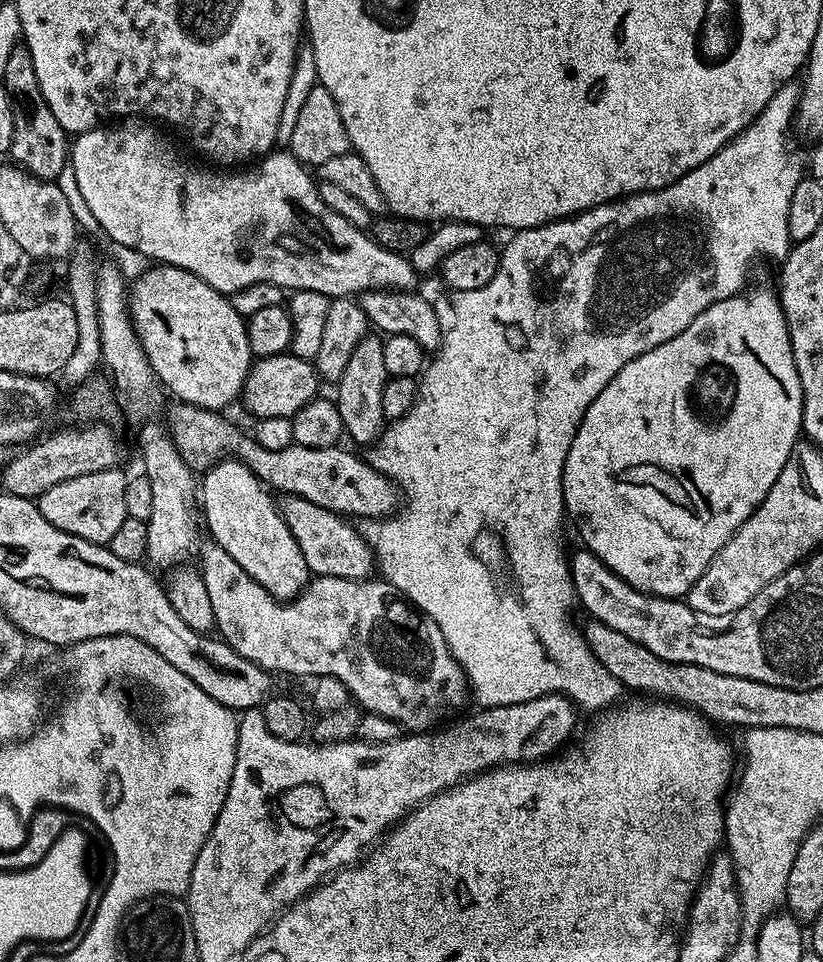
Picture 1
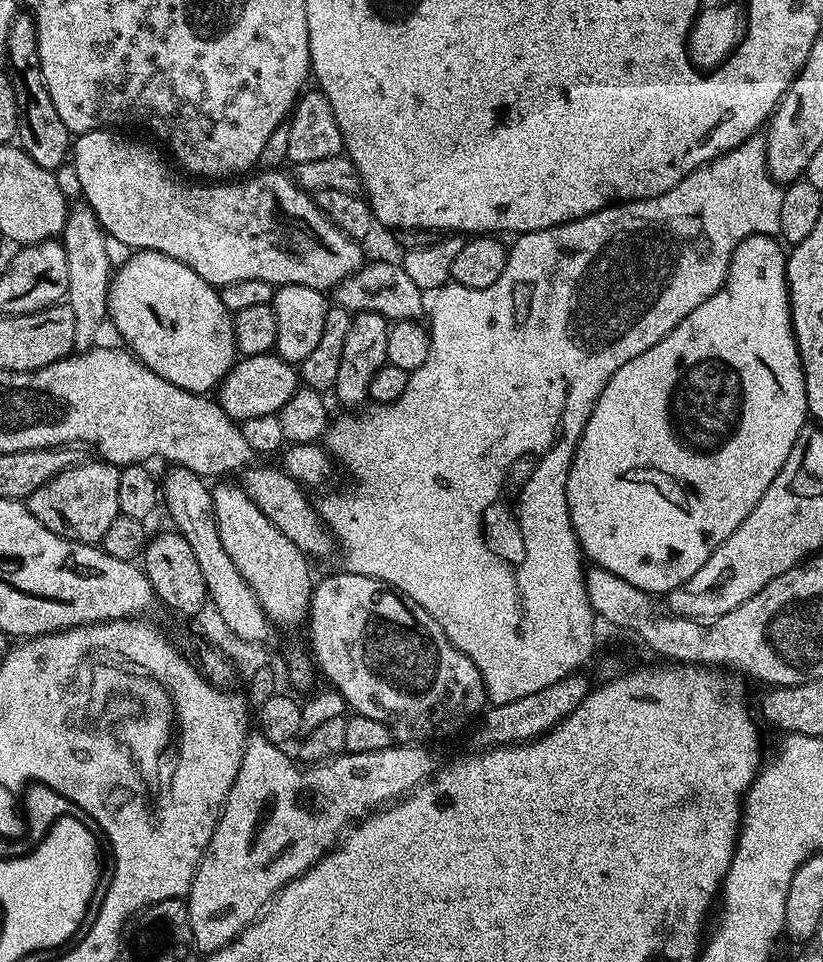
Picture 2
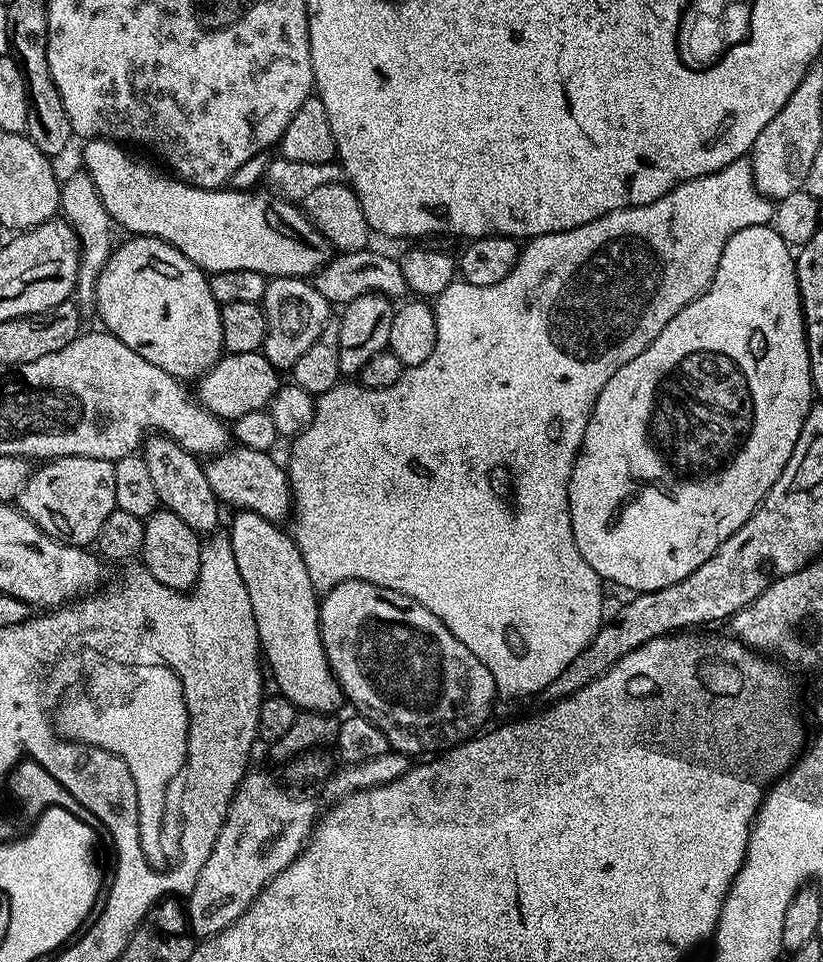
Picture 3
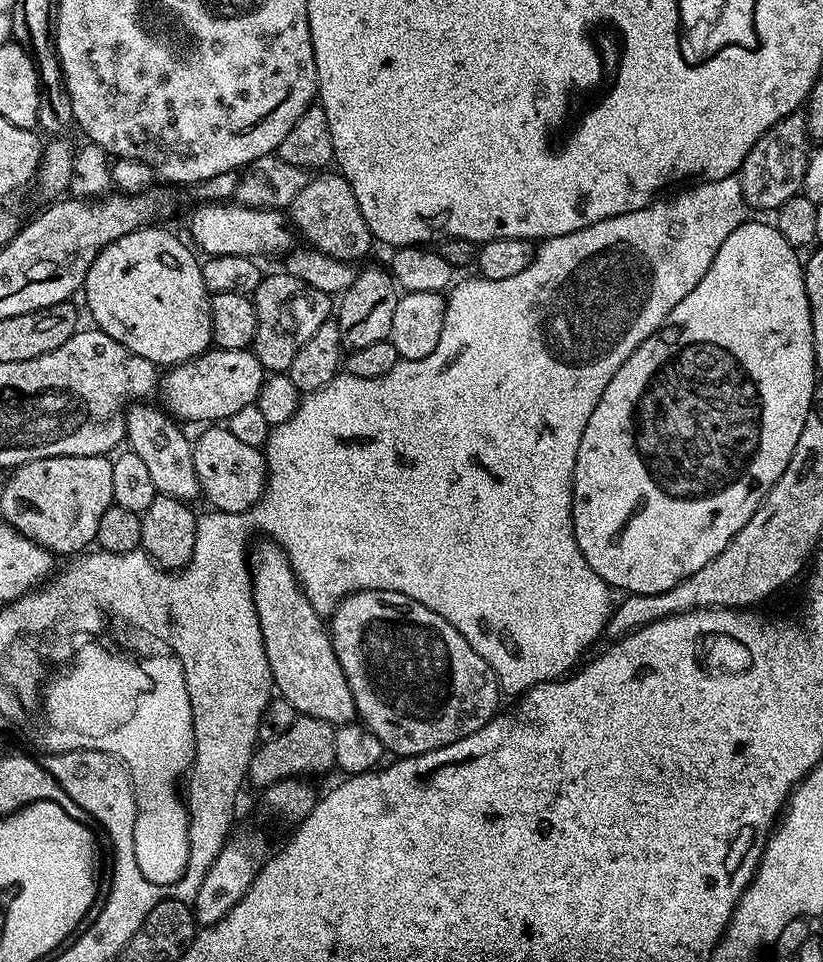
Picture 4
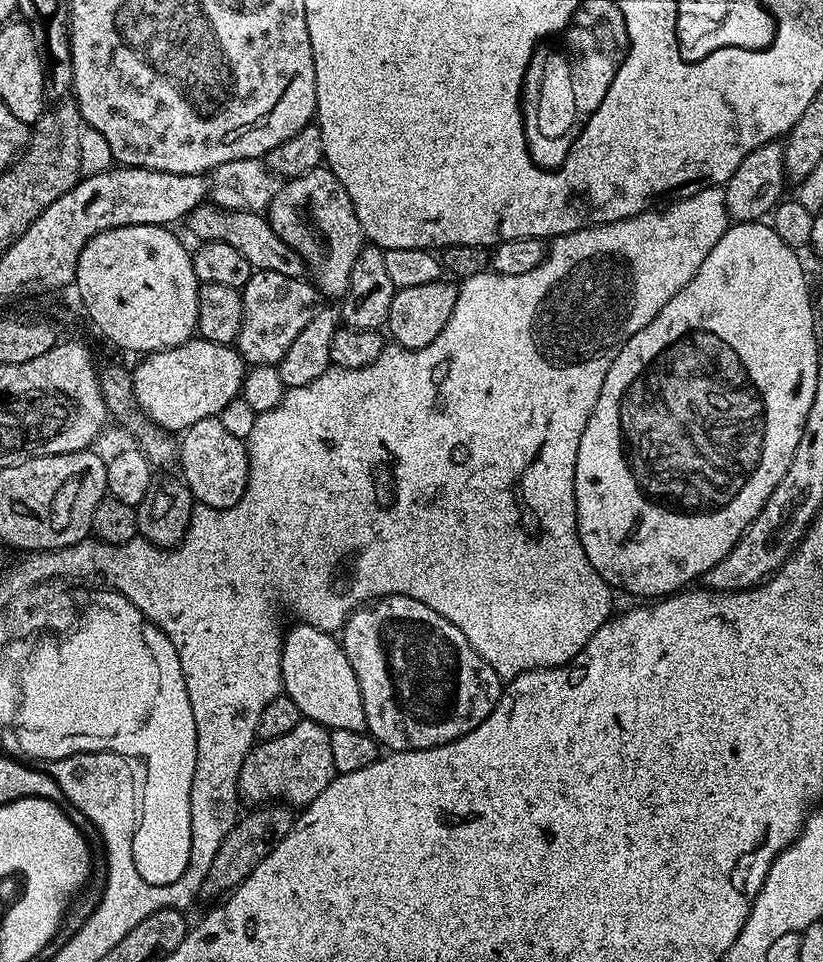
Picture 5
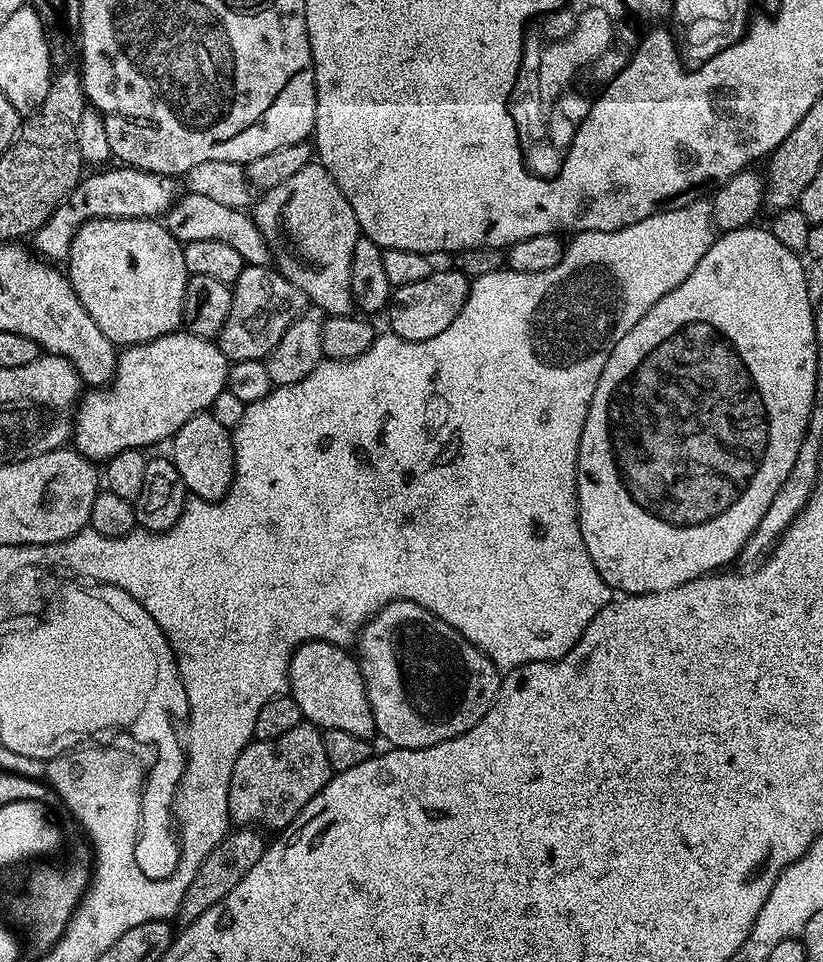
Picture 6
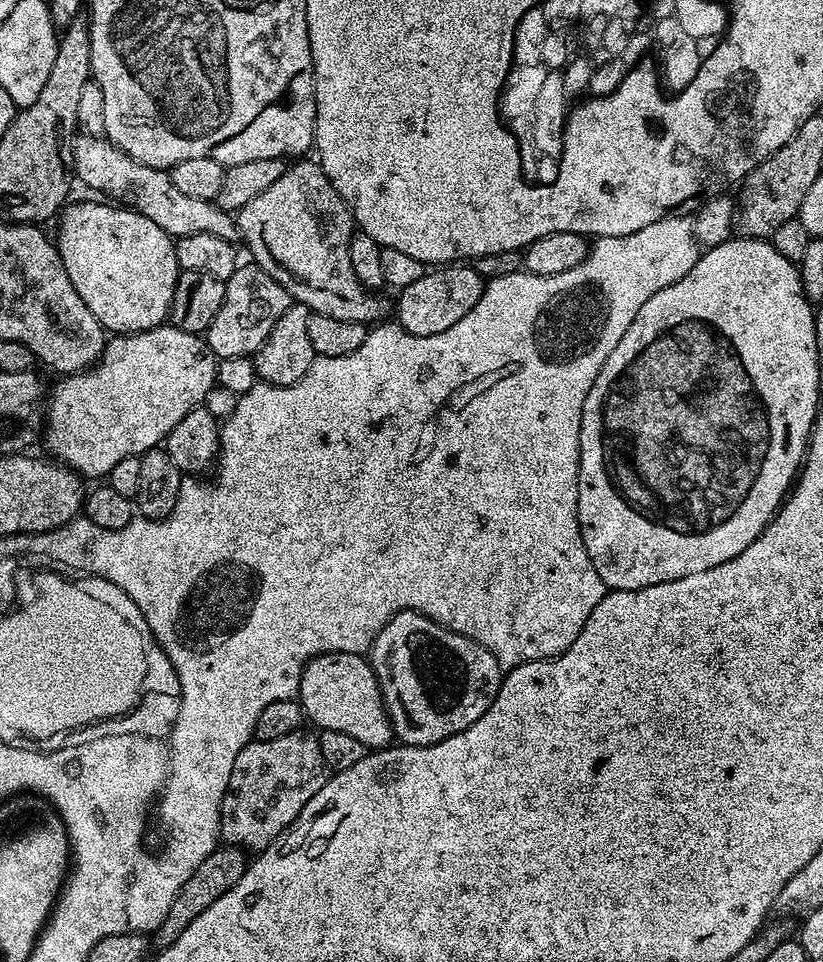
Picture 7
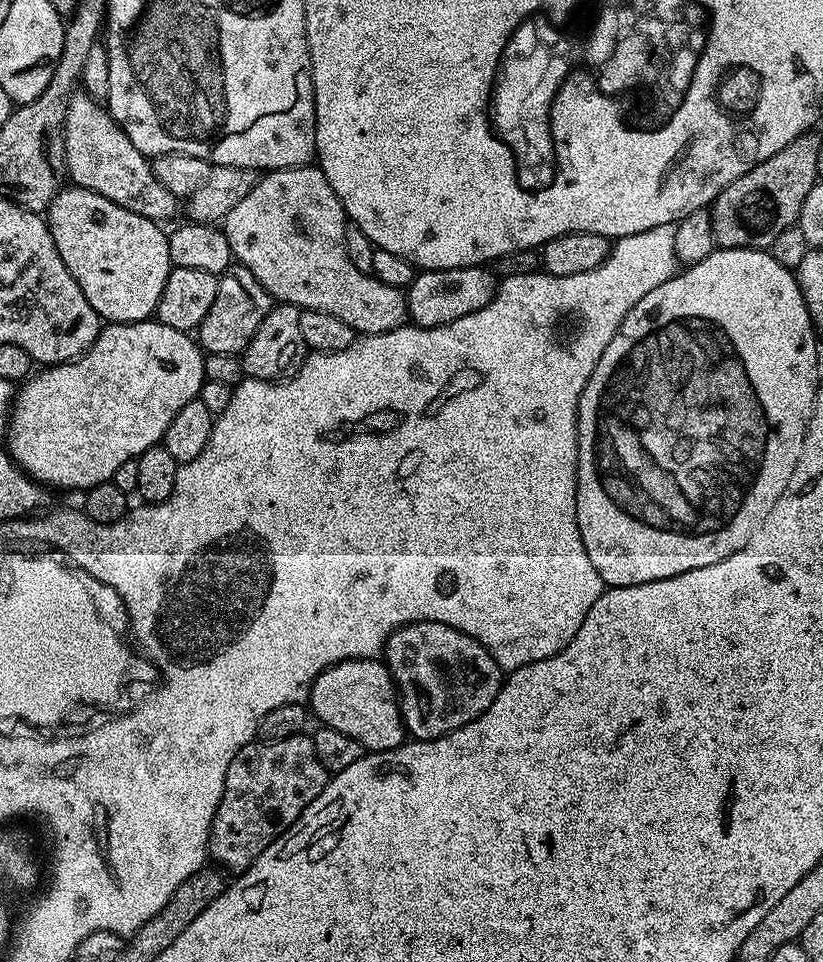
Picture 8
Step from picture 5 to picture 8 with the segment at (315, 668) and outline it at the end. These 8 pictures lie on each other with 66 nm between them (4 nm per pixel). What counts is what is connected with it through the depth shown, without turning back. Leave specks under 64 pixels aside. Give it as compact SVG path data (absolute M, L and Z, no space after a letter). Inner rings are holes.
M379 659L343 660L331 668L324 669L310 685L310 712L320 719L319 723L326 728L342 730L342 734L350 734L350 738L358 741L368 752L385 752L405 743L406 729L404 719L400 716L400 702L394 677L388 671L387 663Z

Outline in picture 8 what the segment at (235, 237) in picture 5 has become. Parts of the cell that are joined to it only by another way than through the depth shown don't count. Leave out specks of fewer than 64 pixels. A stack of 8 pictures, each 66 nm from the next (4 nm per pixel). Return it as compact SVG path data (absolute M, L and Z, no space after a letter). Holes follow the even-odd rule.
M76 94L69 99L62 156L68 159L68 172L75 187L102 194L102 198L134 214L142 214L142 218L165 222L175 214L178 198L158 182L149 157L143 156L138 146L130 142L107 107L93 102L85 94Z

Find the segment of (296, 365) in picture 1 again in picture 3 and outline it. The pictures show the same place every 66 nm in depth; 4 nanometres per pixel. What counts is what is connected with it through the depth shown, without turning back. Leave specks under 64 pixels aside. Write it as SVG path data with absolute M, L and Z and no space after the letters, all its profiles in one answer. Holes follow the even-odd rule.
M263 351L221 355L220 361L199 377L194 395L200 406L210 410L219 420L231 422L250 414L250 410L265 410L282 383L281 373L275 368Z

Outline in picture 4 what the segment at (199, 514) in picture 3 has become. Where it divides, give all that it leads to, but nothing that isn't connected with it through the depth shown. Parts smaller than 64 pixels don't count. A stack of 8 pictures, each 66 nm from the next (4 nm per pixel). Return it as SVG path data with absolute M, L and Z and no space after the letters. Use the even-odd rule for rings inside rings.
M132 402L124 414L124 434L127 447L147 467L157 493L192 502L201 495L198 474L194 474L193 441L183 432L181 425L167 411L150 408L146 402Z

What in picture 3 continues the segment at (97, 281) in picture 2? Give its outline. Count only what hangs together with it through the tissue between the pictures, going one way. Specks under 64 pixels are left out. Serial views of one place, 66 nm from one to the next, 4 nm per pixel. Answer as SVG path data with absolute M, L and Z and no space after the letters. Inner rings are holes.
M79 171L61 183L60 209L63 217L76 232L77 240L80 243L78 282L74 298L81 307L87 308L95 303L98 274L101 273L114 247L114 239L112 240L114 225L93 180L87 171Z

